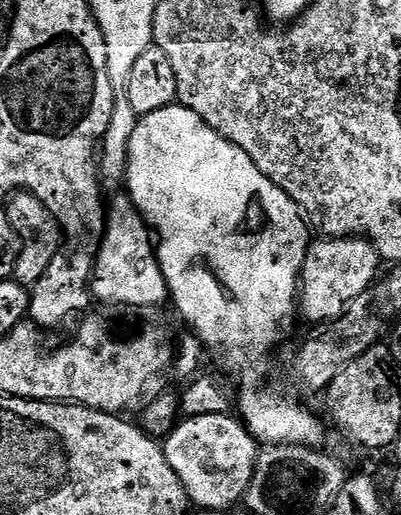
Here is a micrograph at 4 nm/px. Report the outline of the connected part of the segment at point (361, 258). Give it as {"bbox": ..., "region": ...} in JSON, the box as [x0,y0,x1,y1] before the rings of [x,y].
{"bbox":[298,238,382,324],"region":[[[318,238],[308,246],[306,260],[303,261],[303,272],[298,288],[298,310],[310,324],[323,324],[343,314],[345,308],[358,296],[370,290],[378,270],[382,267],[382,259],[373,248],[371,242],[363,238]]]}

